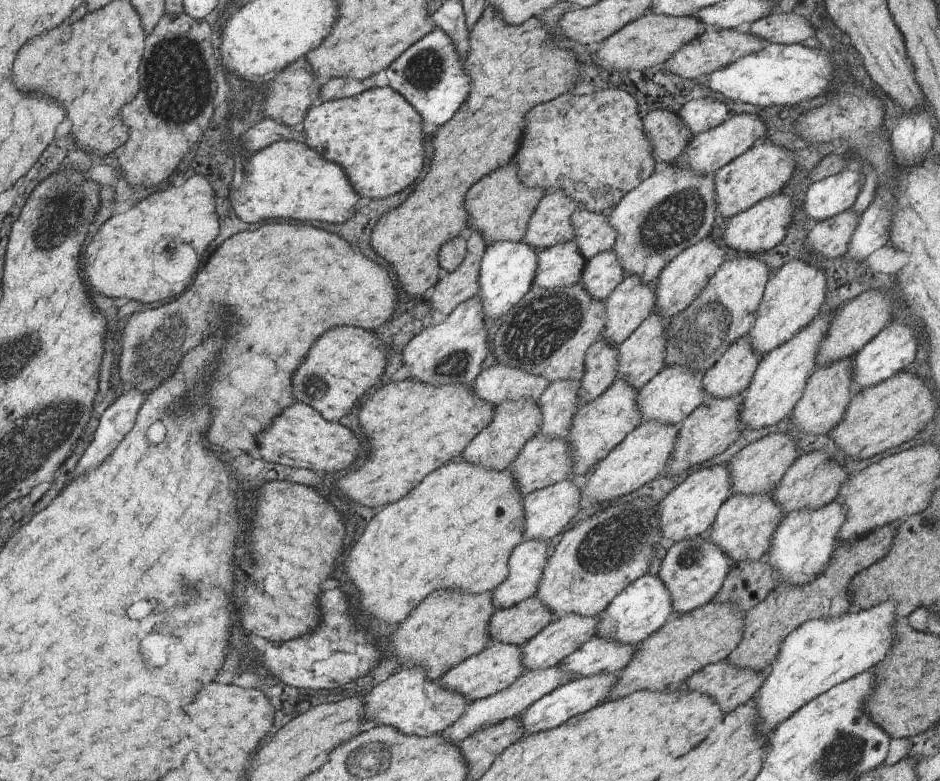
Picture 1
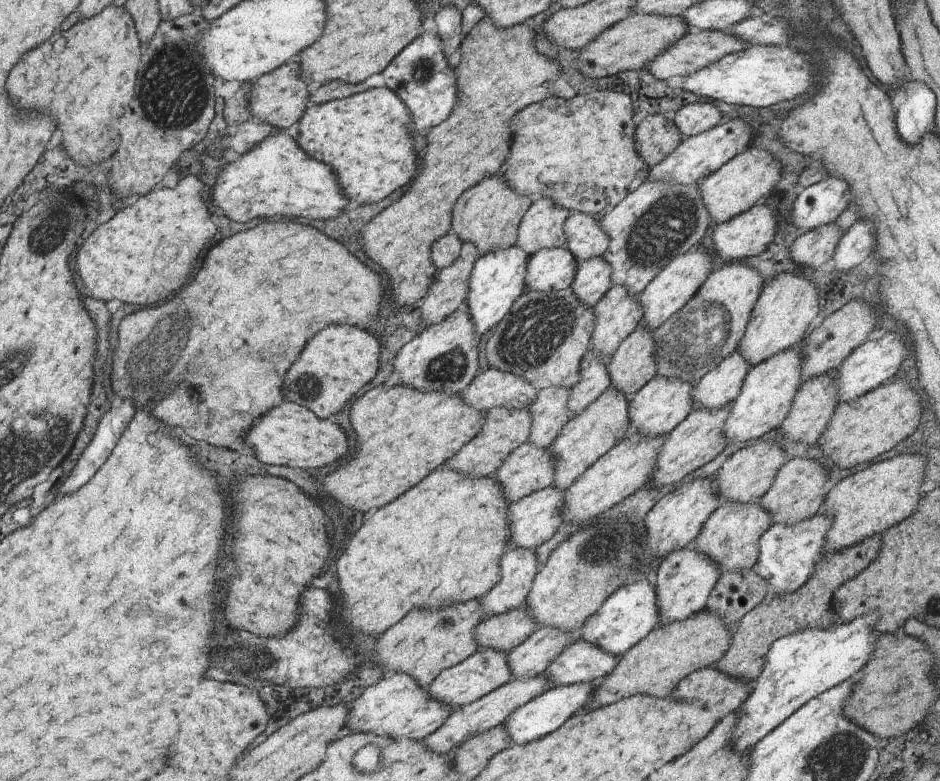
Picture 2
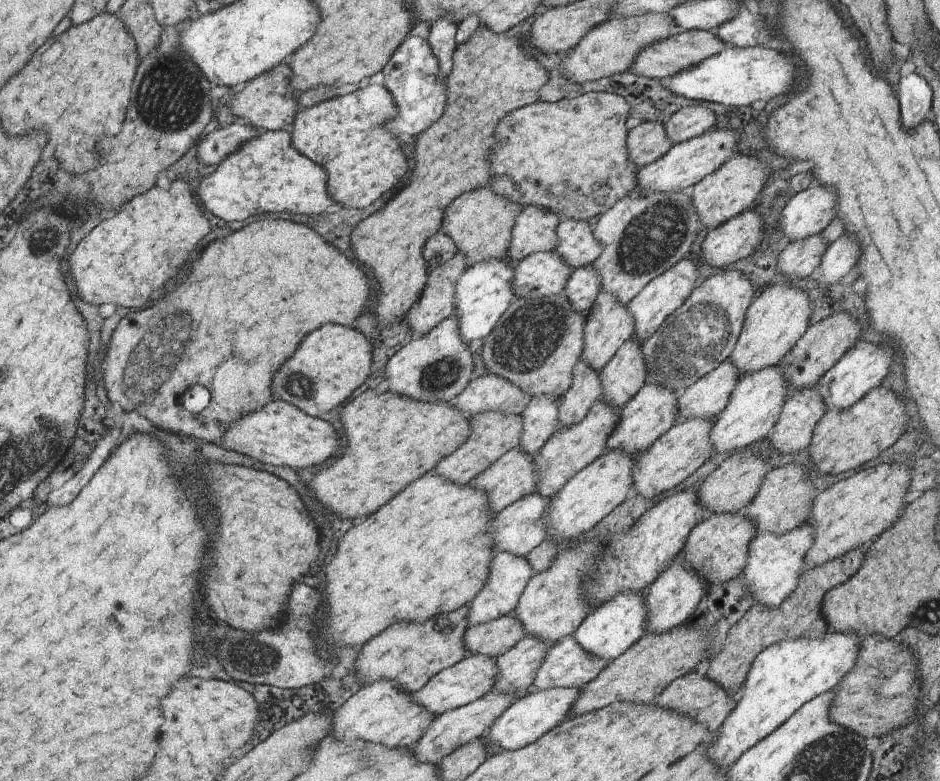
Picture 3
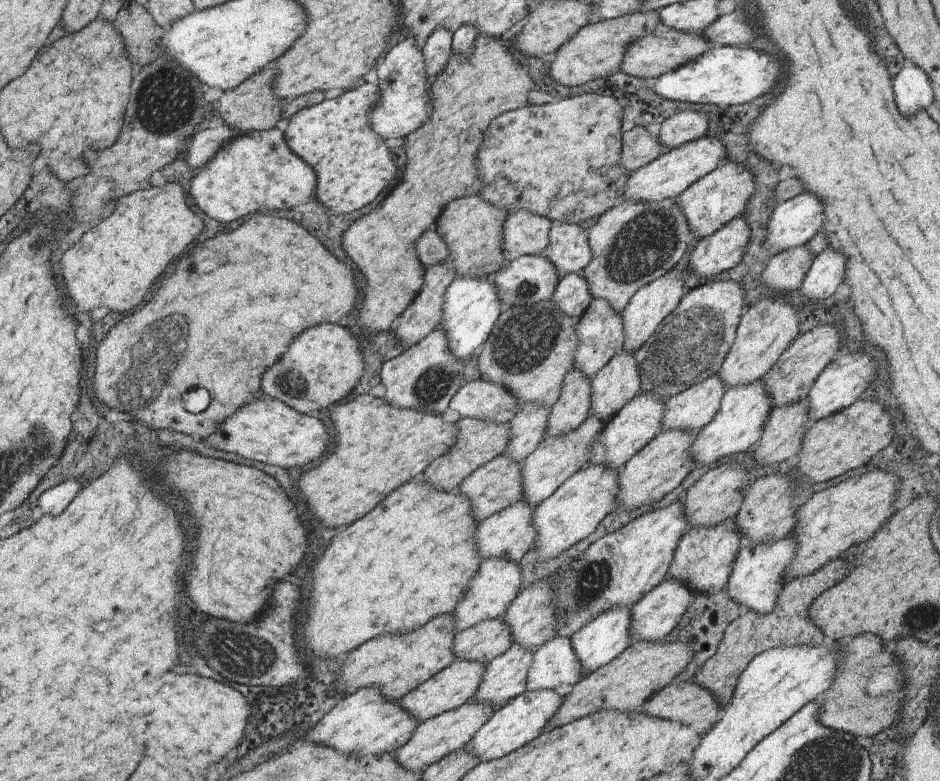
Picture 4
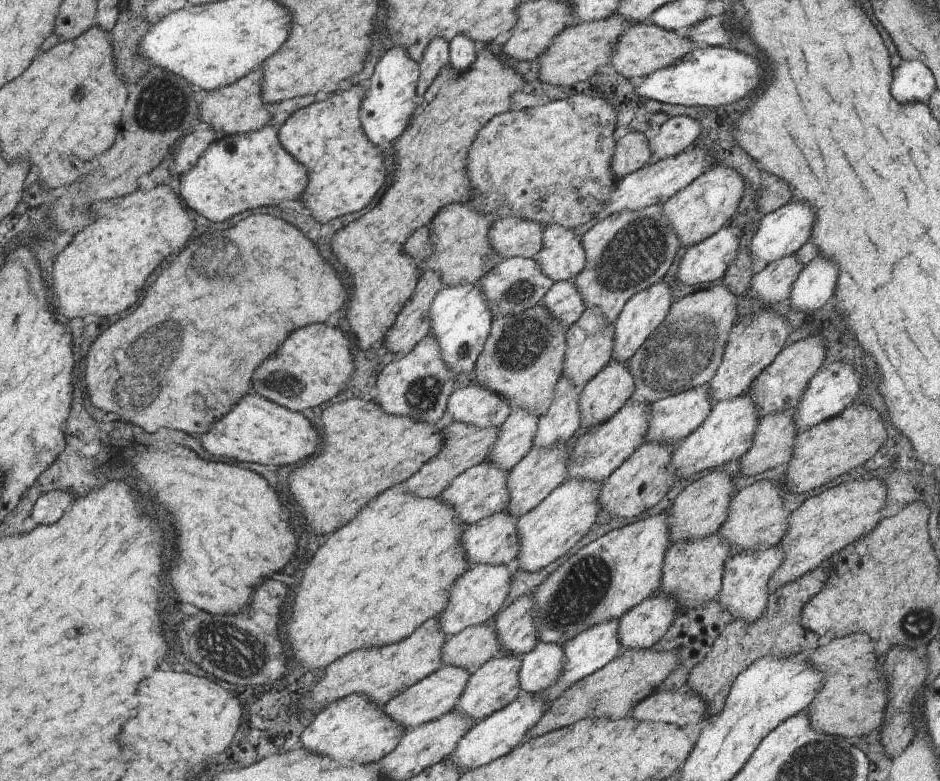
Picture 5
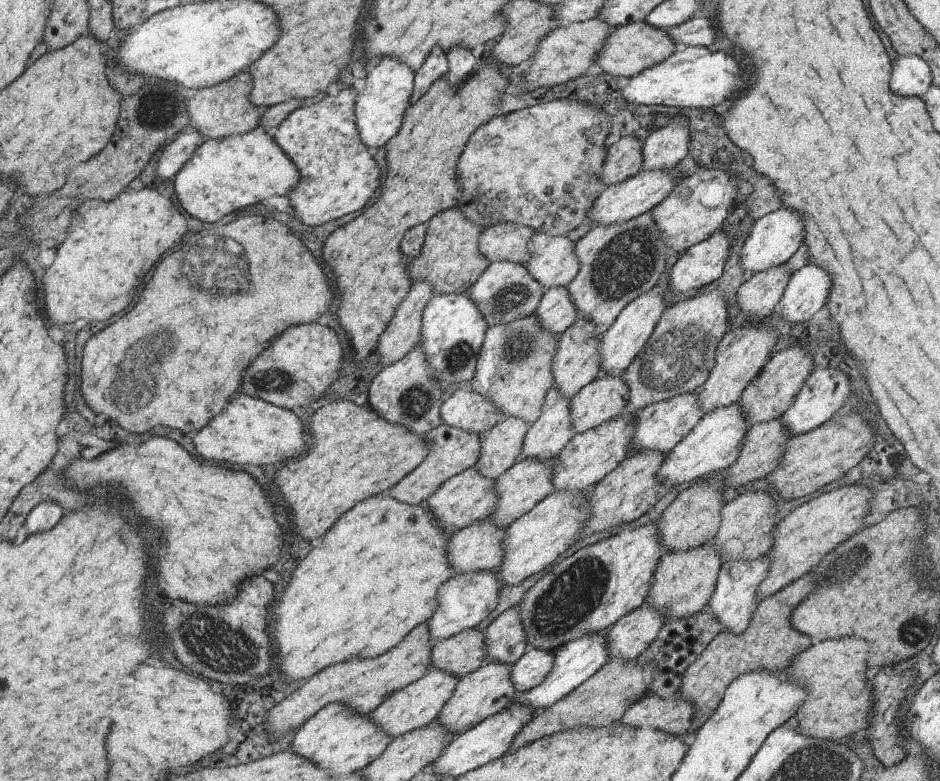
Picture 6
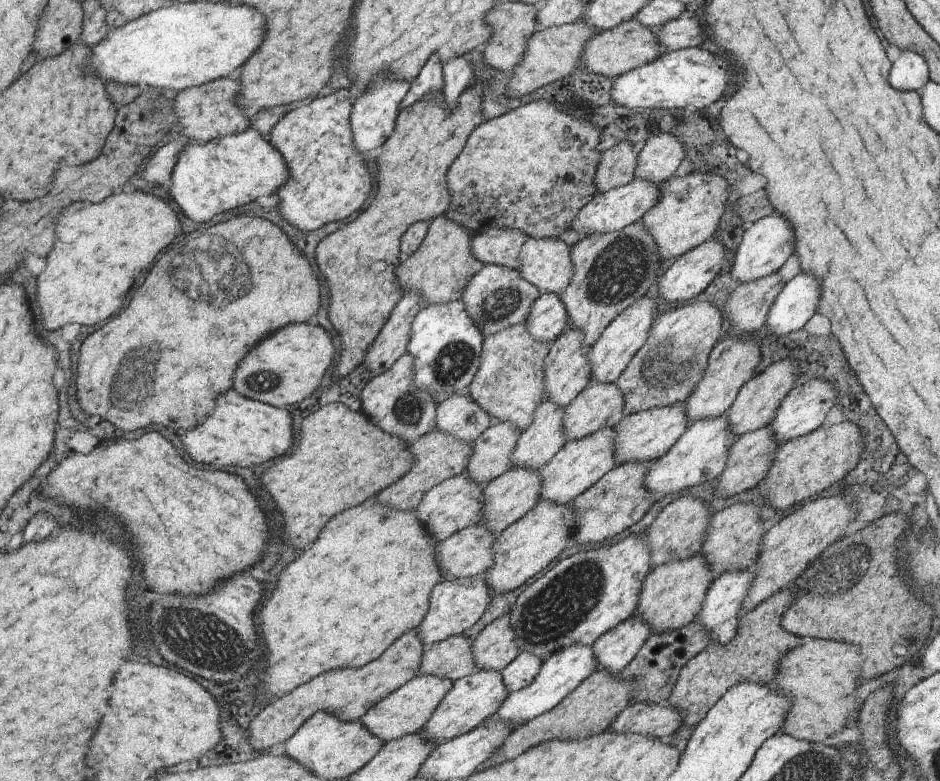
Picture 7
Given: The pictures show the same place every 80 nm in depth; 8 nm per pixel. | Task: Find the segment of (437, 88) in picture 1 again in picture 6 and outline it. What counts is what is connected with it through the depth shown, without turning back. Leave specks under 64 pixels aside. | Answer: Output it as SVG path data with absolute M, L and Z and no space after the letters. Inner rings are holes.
M384 57L380 63L367 74L364 92L359 94L355 104L355 123L358 125L363 143L368 148L379 149L394 139L403 126L407 108L412 105L416 70L404 61L394 57Z

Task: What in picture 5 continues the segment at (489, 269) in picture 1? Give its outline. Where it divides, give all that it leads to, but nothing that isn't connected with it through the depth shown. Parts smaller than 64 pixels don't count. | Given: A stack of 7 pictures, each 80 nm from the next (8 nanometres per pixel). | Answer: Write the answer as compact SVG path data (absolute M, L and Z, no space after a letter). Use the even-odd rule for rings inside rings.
M462 283L446 287L432 304L430 334L439 342L441 357L453 373L470 372L491 334L494 314L480 283Z

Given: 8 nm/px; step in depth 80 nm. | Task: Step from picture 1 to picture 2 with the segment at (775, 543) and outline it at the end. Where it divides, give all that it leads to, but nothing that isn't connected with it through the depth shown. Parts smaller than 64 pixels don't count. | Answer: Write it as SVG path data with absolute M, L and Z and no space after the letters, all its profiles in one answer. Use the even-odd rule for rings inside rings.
M818 512L814 516L803 521L772 524L772 526L760 537L759 556L753 569L768 582L770 594L785 595L794 592L810 580L815 571L815 566L824 559L822 550L832 522L833 518L830 515Z

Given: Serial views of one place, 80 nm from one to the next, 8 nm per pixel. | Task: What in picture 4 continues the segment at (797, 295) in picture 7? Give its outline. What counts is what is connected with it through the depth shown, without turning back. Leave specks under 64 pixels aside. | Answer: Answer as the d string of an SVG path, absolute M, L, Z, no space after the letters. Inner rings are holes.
M826 248L813 260L798 290L809 300L825 299L836 292L844 280L846 256L838 250Z

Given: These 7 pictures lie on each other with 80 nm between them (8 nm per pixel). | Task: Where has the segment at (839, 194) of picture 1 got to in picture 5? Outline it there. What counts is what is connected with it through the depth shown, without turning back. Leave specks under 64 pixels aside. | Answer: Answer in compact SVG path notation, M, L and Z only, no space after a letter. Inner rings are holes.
M794 200L790 204L783 204L780 208L770 211L759 223L757 223L757 231L750 244L752 257L757 260L771 263L783 256L796 254L812 236L812 226L814 226L814 208L806 202Z

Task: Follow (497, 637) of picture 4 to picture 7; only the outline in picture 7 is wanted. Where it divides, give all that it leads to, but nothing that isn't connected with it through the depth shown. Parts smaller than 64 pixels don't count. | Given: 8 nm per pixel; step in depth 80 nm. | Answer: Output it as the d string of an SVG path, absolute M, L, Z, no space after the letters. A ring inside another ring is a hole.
M454 635L442 642L427 646L420 666L420 674L448 677L452 682L474 673L474 640L466 635Z

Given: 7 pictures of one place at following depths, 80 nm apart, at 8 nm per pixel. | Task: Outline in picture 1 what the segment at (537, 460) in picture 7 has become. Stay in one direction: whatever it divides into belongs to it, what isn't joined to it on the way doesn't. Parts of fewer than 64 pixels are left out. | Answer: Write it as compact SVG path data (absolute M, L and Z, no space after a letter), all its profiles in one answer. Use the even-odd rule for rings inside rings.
M596 341L585 356L585 375L581 380L579 400L581 404L600 396L618 378L619 346Z

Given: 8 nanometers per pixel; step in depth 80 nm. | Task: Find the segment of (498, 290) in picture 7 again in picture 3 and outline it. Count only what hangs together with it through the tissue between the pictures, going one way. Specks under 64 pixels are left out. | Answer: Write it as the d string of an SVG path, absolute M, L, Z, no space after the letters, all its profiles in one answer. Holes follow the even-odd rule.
M538 251L519 260L514 270L515 296L538 300L564 292L573 266L558 251Z

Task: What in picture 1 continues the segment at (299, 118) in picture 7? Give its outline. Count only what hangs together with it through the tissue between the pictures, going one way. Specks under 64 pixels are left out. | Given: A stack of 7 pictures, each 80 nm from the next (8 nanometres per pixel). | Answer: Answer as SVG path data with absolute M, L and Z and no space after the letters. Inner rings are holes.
M390 86L317 103L303 122L304 143L344 168L361 197L375 200L398 194L422 174L426 150L421 114Z

